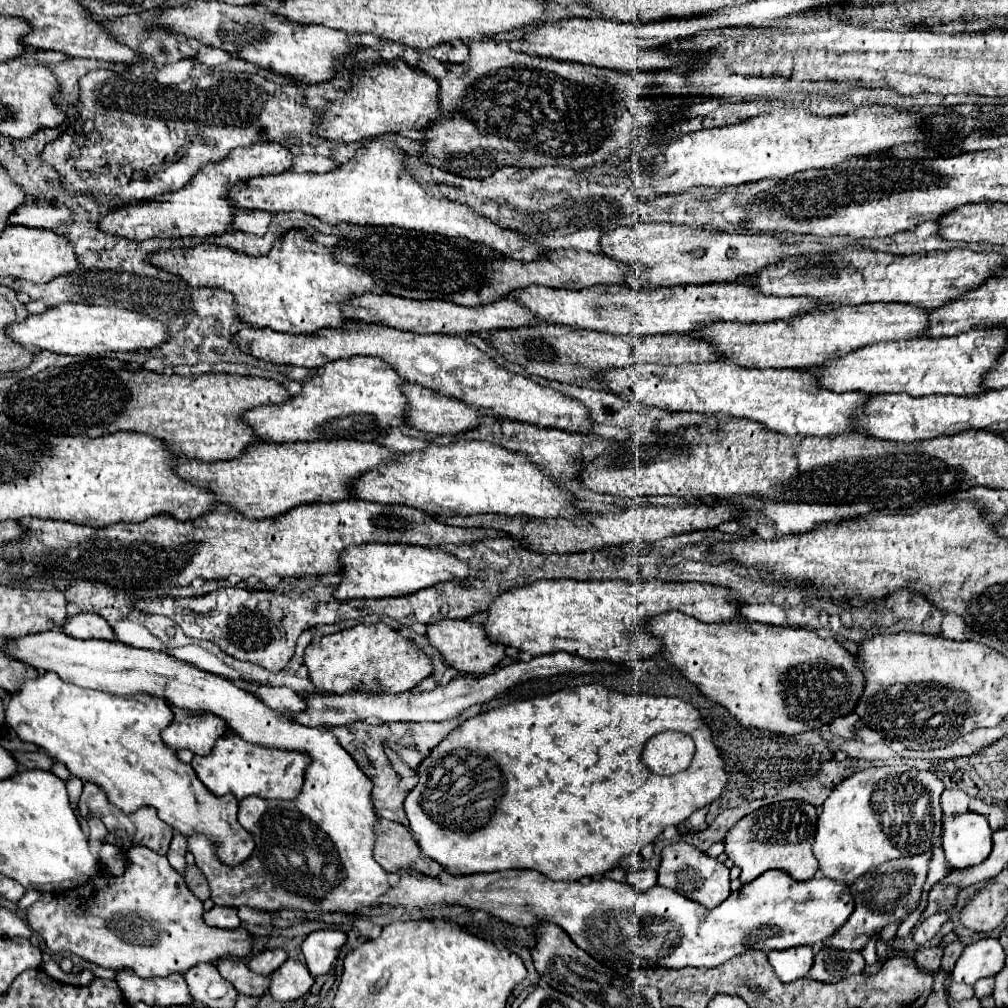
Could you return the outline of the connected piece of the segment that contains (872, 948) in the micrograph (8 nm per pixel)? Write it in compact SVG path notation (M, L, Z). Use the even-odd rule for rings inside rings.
M871 939L867 945L865 946L865 948L863 948L863 950L861 951L861 954L864 957L865 960L865 964L868 965L872 965L876 962L878 962L879 957L877 955L877 951L876 951L876 944L877 944L877 940L876 939Z

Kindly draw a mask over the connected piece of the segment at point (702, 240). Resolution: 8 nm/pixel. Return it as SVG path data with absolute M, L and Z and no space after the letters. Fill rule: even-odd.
M637 224L633 228L615 228L601 236L599 246L601 254L623 262L631 270L625 284L637 288L737 280L781 260L785 248L777 234L727 234L675 224Z

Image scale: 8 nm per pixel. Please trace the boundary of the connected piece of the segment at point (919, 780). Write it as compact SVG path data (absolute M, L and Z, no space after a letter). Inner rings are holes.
M907 766L869 768L853 774L831 790L819 814L813 844L813 854L825 878L853 884L859 876L883 862L927 852L933 838L937 840L941 836L943 814L939 796L945 786L933 772L929 772L929 778L923 774L915 776L913 772L921 770ZM879 800L885 800L885 812L881 812L883 808L873 808L873 802Z

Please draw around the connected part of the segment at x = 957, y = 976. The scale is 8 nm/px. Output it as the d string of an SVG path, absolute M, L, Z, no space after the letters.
M983 938L965 946L963 954L955 962L953 982L973 986L977 980L995 976L1005 966L1005 950L997 938Z

